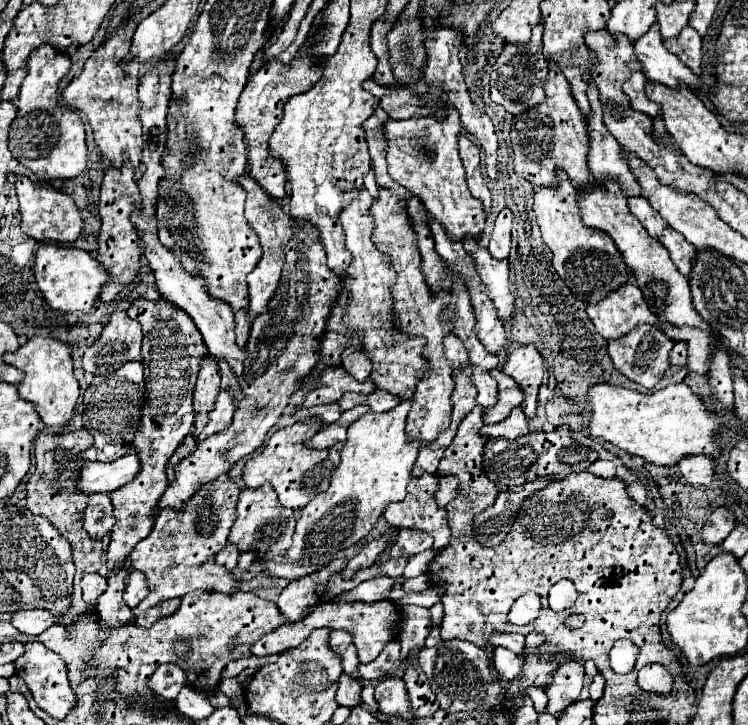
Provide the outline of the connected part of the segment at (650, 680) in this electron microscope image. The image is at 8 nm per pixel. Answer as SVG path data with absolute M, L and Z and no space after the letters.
M648 664L640 670L638 684L640 684L640 688L644 688L648 692L666 694L672 688L672 676L662 664Z

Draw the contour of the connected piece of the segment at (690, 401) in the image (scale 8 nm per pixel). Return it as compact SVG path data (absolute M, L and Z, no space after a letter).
M602 382L592 384L586 398L592 408L592 420L588 426L590 436L604 438L620 450L636 454L646 462L674 466L688 454L718 456L722 452L714 442L714 432L722 424L720 416L708 412L702 400L686 384L666 386L654 394L640 394L636 390L624 390Z

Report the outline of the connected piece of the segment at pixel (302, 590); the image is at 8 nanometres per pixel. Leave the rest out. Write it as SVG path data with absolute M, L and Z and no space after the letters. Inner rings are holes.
M336 558L328 562L322 570L312 572L304 578L292 580L280 594L278 598L278 608L282 614L286 614L288 622L298 622L304 618L304 608L314 606L320 602L320 596L326 590L326 584L332 574L340 572L346 566L346 558Z

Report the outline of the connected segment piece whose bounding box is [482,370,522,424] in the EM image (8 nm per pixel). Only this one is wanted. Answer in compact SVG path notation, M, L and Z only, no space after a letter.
M490 370L490 376L498 382L498 400L494 406L484 410L482 414L484 424L496 424L504 420L510 414L510 410L522 402L522 390L510 376L506 376L500 370Z

